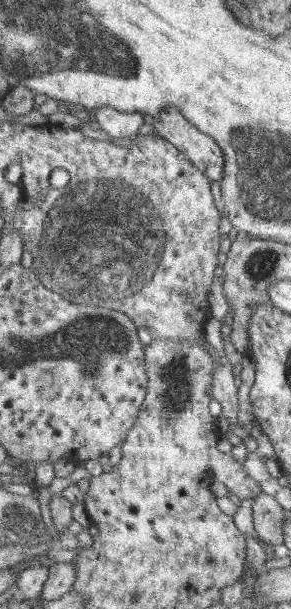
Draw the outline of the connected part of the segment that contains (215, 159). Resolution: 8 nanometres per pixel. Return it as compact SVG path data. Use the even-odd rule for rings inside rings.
M166 107L158 117L144 115L144 122L152 124L156 134L174 144L186 154L196 167L208 175L210 180L220 180L227 164L225 153L218 142L200 131L178 107Z

